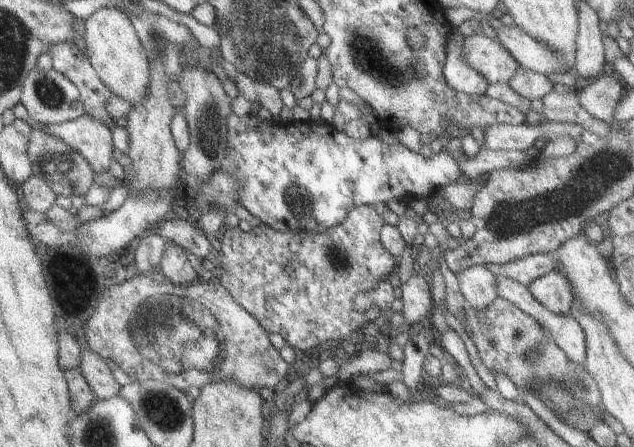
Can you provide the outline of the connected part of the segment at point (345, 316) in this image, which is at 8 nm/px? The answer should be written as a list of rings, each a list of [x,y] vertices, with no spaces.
[[[371,205],[353,206],[347,216],[325,230],[305,230],[305,232],[281,232],[266,225],[252,227],[242,232],[238,227],[225,227],[218,236],[213,255],[220,268],[218,284],[239,304],[247,314],[251,314],[265,332],[275,332],[285,340],[285,344],[296,351],[307,351],[328,341],[341,342],[355,339],[358,331],[367,324],[379,322],[377,312],[357,311],[353,308],[358,293],[371,290],[396,270],[397,260],[381,247],[378,233],[384,226],[381,215]]]

